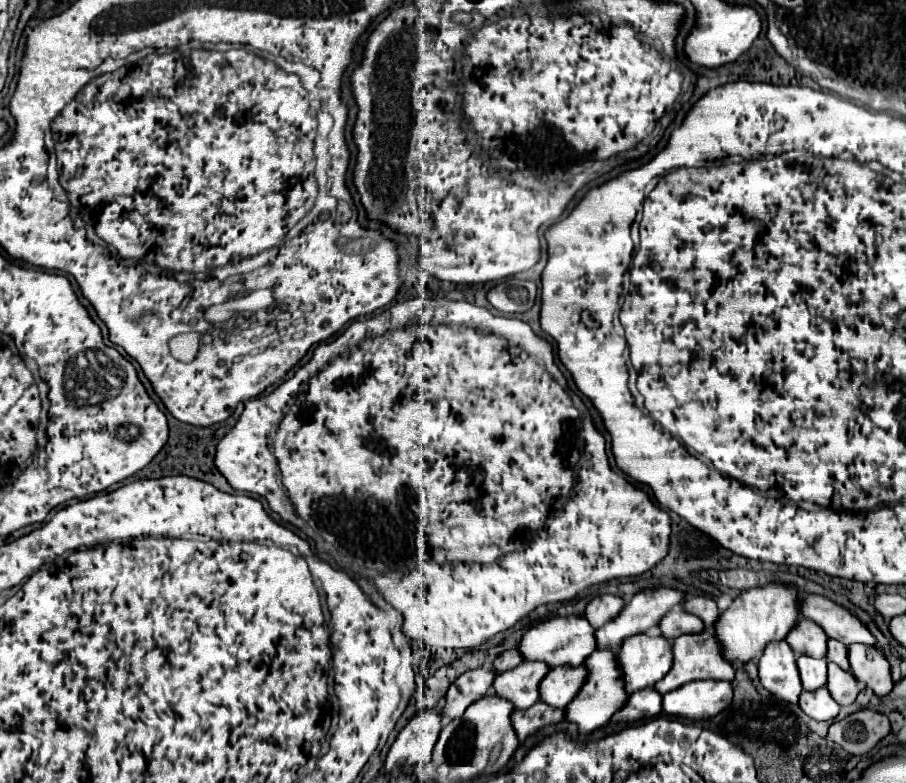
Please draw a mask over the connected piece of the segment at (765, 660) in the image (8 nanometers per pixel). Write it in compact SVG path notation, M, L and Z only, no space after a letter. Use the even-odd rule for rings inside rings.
M786 640L770 642L764 654L758 660L758 676L760 684L784 702L798 704L798 696L802 692L796 658Z

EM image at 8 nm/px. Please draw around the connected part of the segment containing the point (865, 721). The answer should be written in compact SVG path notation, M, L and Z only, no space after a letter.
M858 710L828 728L828 740L840 744L848 754L868 754L884 736L890 734L890 720L876 710Z

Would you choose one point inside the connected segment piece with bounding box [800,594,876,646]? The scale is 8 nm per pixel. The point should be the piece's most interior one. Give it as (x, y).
(838, 623)

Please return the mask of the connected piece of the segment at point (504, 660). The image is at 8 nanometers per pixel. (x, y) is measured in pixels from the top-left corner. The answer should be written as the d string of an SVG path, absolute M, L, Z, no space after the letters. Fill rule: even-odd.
M506 650L506 652L502 652L502 654L494 660L492 666L494 666L494 670L500 674L500 672L506 672L506 670L516 668L520 662L522 662L522 656L520 656L518 650Z

